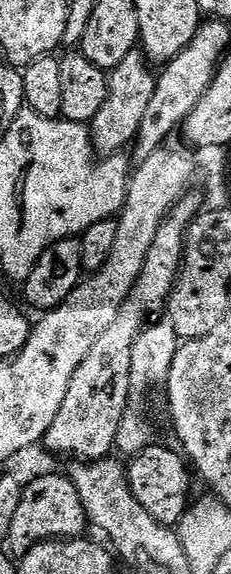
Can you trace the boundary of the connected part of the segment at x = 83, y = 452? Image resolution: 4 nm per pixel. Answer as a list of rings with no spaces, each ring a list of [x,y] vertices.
[[[186,194],[159,226],[131,299],[121,307],[115,322],[111,322],[111,330],[99,334],[99,342],[91,346],[91,354],[83,358],[79,370],[75,370],[75,378],[71,378],[71,386],[67,386],[67,398],[63,398],[63,406],[59,406],[59,414],[55,414],[55,422],[51,422],[43,441],[47,451],[73,460],[103,460],[114,451],[123,414],[129,409],[132,346],[146,329],[148,316],[160,308],[162,311],[168,301],[185,254],[185,232],[202,208],[198,197],[196,200],[192,194]]]

